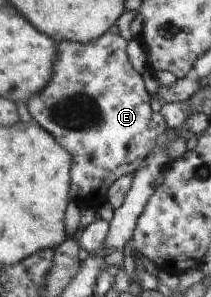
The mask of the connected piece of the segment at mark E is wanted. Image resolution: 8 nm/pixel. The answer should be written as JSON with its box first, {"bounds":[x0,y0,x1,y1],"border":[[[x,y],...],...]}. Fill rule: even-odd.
{"bounds":[27,31,169,208],"border":[[[108,31],[100,36],[100,38],[96,38],[94,42],[77,43],[74,41],[60,41],[56,43],[56,54],[57,59],[56,62],[54,62],[54,68],[52,68],[52,78],[48,80],[48,84],[44,86],[42,92],[38,92],[38,94],[34,94],[34,96],[28,98],[27,107],[33,120],[48,132],[48,134],[51,134],[56,139],[56,142],[60,144],[64,150],[67,150],[70,155],[70,201],[73,203],[73,208],[97,208],[98,205],[106,202],[106,194],[108,188],[112,186],[112,183],[117,178],[120,178],[120,176],[124,176],[124,174],[135,172],[138,166],[142,164],[142,160],[145,160],[149,152],[154,148],[158,136],[160,136],[160,134],[165,134],[169,127],[166,124],[166,120],[162,118],[162,114],[154,112],[150,107],[151,94],[145,86],[142,75],[136,72],[134,67],[130,64],[127,55],[127,41],[121,35],[116,35]]]}

